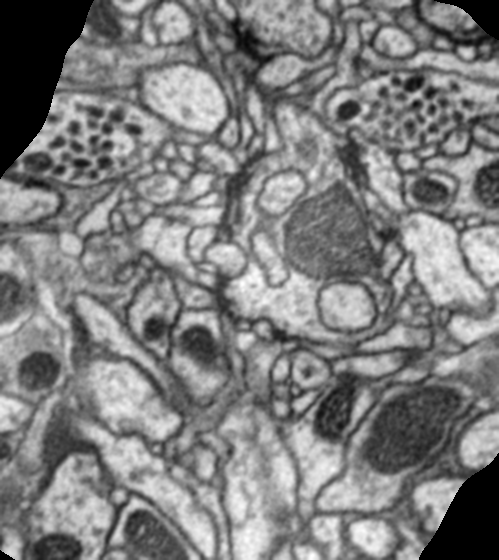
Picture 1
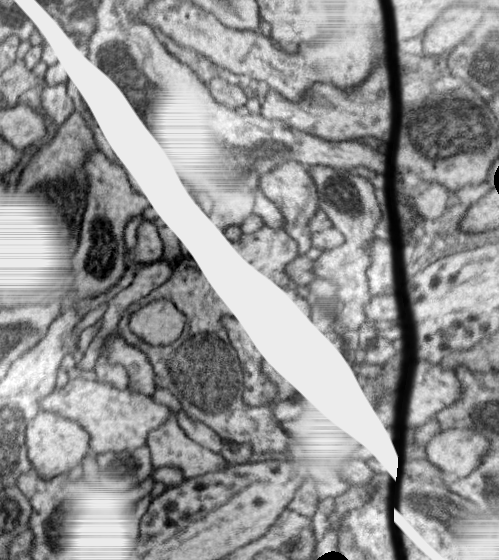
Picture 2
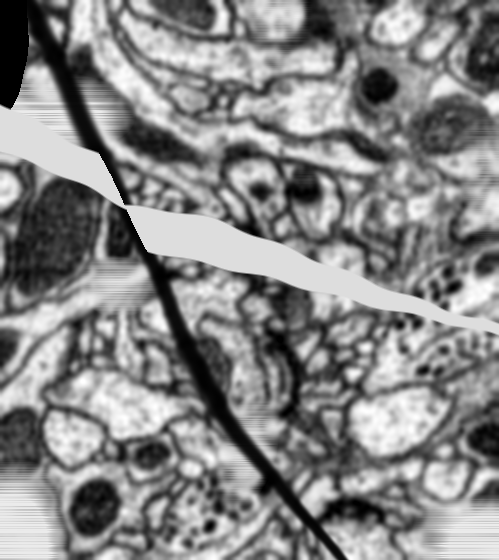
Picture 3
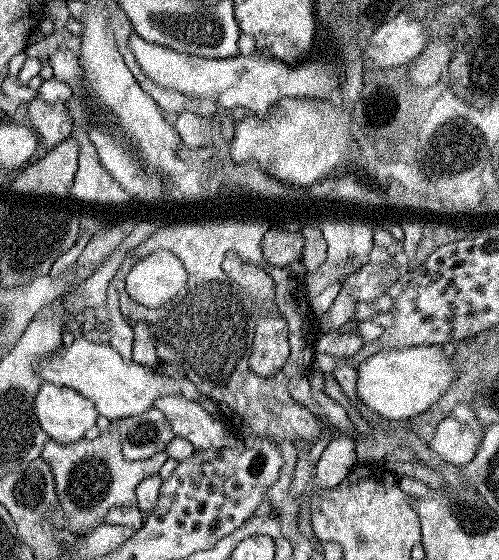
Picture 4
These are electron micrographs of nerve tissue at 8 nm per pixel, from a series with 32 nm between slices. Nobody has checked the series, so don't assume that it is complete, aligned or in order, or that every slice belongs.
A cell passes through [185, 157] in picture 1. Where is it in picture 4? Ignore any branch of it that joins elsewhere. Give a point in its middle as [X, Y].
[370, 331]

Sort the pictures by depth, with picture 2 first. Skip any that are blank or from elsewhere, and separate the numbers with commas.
2, 3, 4, 1

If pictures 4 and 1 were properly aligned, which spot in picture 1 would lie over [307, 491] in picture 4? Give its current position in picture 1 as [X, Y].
[317, 63]

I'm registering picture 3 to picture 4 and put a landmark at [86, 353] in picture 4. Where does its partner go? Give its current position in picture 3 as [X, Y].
[93, 378]

